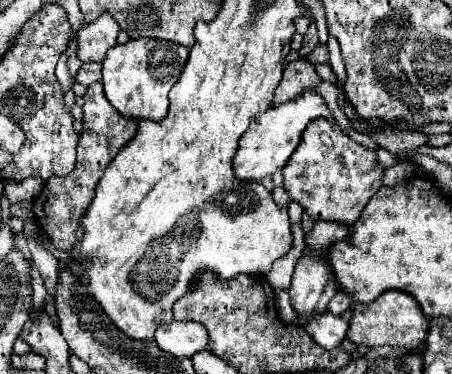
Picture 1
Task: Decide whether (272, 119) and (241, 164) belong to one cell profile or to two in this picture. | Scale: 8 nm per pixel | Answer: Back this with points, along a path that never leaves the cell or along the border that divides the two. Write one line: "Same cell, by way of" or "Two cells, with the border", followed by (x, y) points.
Same cell, by way of (259, 158)

